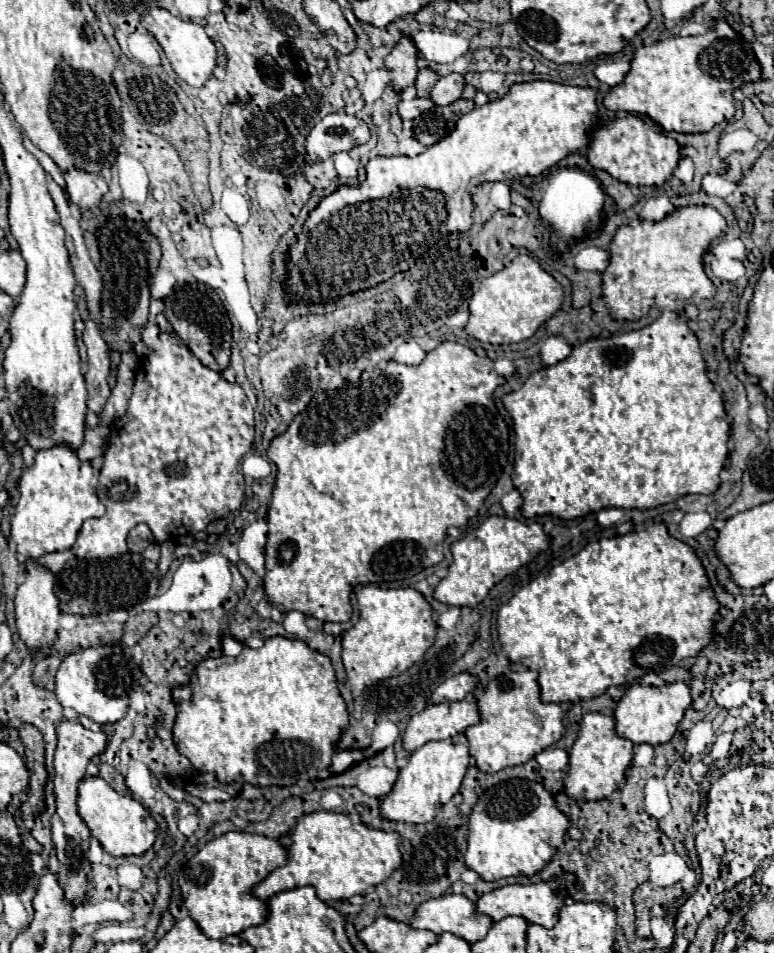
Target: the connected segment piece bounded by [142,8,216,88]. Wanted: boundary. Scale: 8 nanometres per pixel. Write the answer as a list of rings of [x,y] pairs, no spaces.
[[[148,8],[142,14],[142,24],[158,40],[174,72],[190,86],[198,86],[198,88],[204,86],[204,82],[208,80],[208,76],[216,66],[216,46],[210,40],[210,36],[204,32],[204,28],[192,20],[182,20],[164,8]]]

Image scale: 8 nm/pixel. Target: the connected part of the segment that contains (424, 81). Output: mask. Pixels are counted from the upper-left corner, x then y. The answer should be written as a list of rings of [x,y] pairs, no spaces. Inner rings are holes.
[[[422,68],[418,72],[418,78],[416,78],[416,90],[418,90],[418,96],[420,98],[428,98],[430,96],[430,90],[434,88],[434,84],[438,82],[438,74],[432,72],[430,68]]]

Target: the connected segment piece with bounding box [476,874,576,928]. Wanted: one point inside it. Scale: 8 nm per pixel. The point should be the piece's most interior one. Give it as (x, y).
(537, 903)

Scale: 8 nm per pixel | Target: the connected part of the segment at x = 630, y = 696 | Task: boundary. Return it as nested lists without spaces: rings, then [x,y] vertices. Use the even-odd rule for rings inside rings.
[[[684,682],[676,684],[664,684],[660,688],[644,688],[640,684],[632,684],[626,688],[624,696],[620,698],[616,710],[614,710],[614,720],[616,720],[616,734],[634,742],[634,744],[666,744],[676,728],[678,722],[684,716],[684,710],[690,706],[692,696],[690,690]]]

